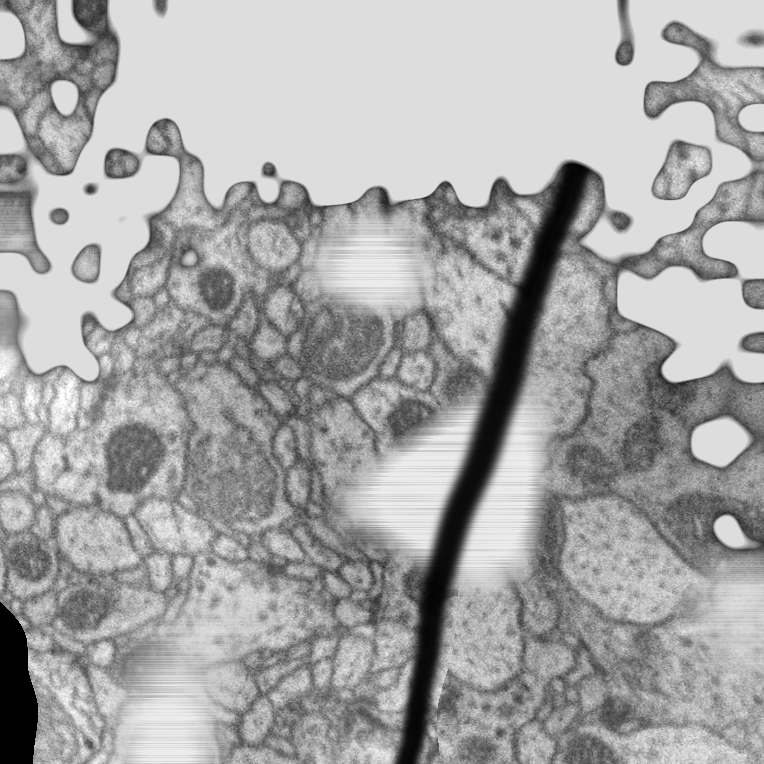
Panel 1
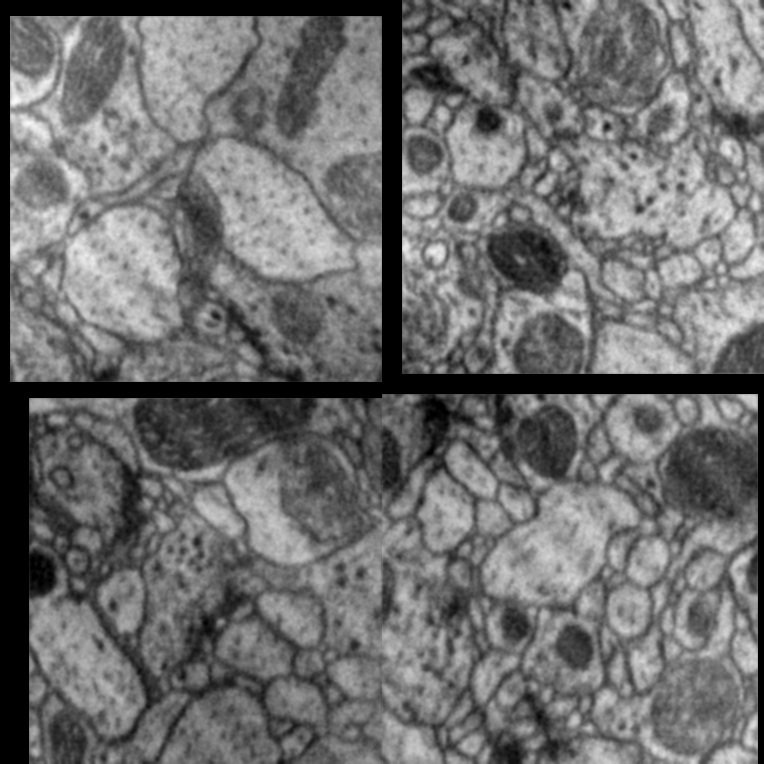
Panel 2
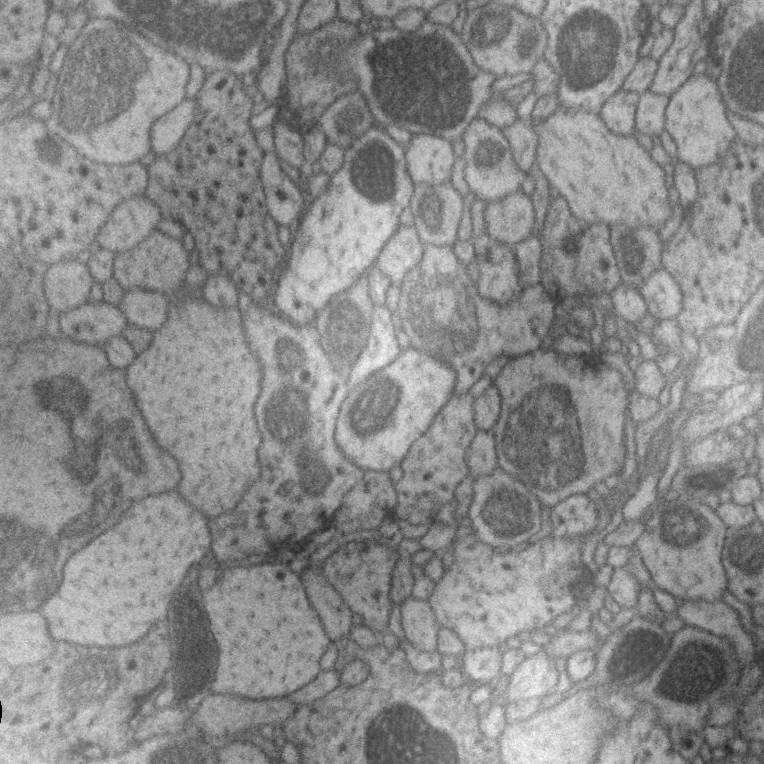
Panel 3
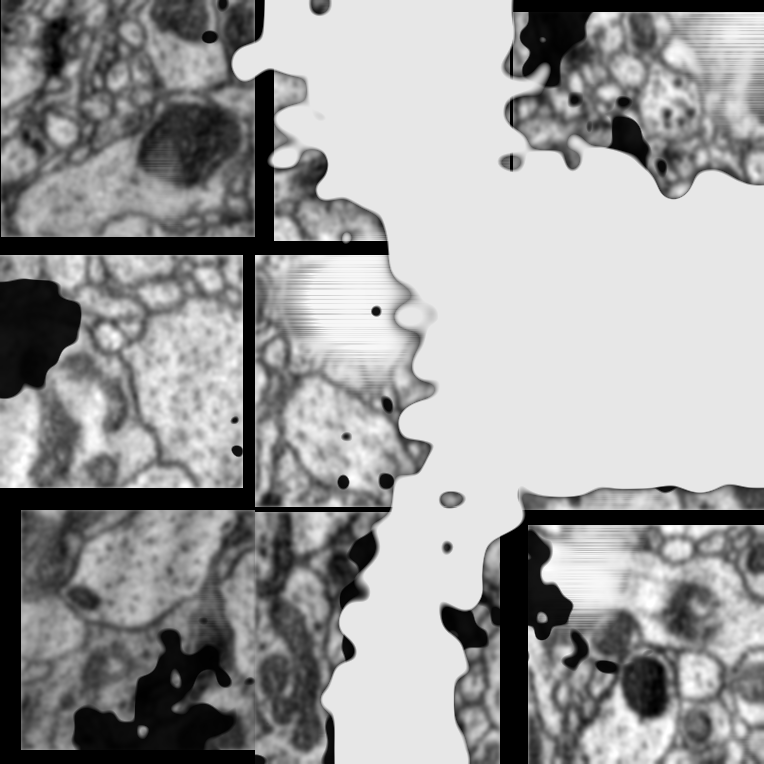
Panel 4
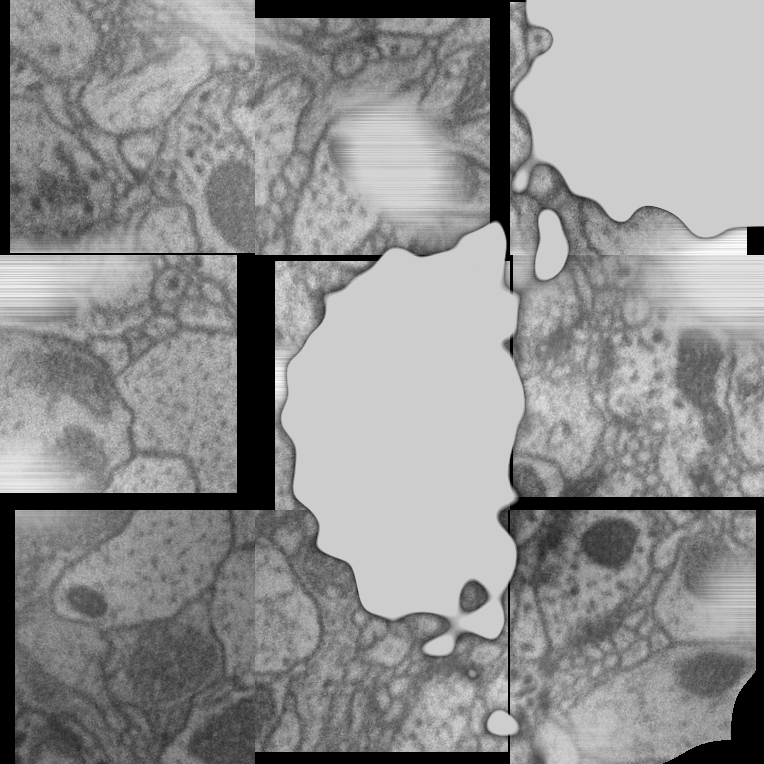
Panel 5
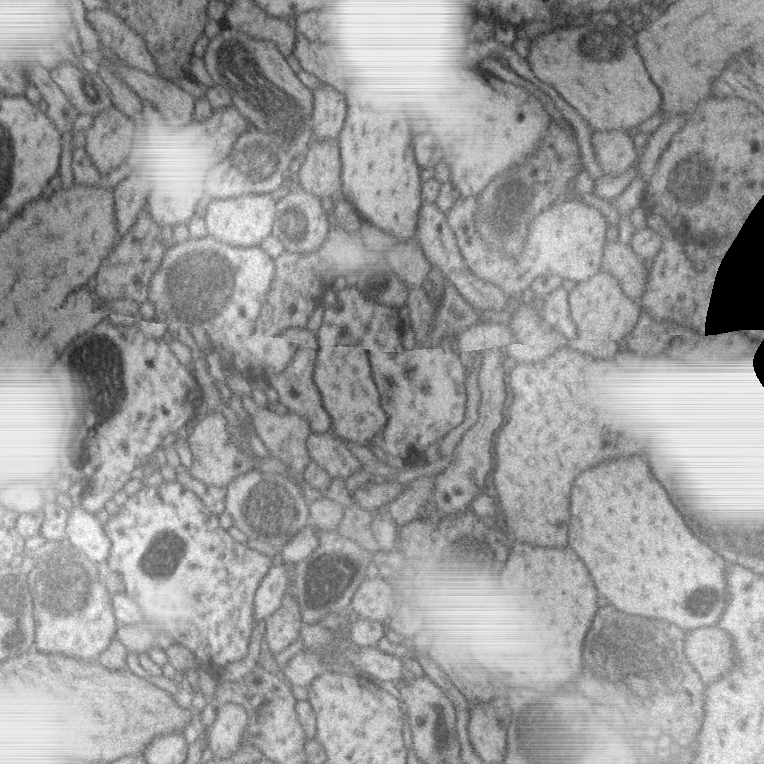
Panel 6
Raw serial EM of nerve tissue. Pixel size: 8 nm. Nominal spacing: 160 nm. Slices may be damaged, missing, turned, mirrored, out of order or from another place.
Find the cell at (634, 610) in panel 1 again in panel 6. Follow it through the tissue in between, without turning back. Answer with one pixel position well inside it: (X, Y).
(641, 557)

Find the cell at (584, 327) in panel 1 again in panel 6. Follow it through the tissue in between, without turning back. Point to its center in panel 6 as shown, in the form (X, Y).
(567, 413)

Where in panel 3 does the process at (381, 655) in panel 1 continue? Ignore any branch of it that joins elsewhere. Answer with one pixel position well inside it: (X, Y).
(361, 572)

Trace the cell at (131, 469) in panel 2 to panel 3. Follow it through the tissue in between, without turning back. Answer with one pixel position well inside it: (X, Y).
(321, 7)

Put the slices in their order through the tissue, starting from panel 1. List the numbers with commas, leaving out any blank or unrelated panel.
1, 2, 3, 4, 5, 6

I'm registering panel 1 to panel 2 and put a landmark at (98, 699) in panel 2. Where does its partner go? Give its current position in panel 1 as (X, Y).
(489, 332)

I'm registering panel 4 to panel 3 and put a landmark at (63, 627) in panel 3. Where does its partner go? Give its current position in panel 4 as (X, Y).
(83, 613)

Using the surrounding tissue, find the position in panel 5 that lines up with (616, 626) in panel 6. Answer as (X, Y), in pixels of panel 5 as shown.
(186, 625)

